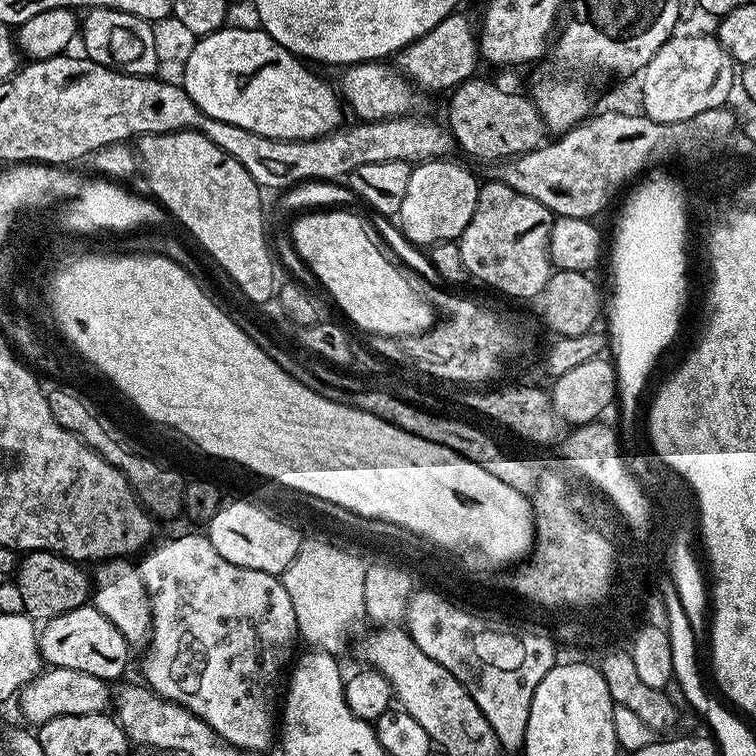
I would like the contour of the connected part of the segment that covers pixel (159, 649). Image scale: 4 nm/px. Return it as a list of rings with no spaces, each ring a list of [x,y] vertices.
[[[188,532],[185,536],[172,536],[169,540],[158,540],[138,560],[142,582],[146,586],[152,607],[152,637],[148,639],[147,648],[143,649],[144,661],[140,664],[141,670],[144,671],[143,683],[162,698],[183,708],[189,708],[194,714],[198,714],[198,718],[202,718],[202,722],[209,724],[219,736],[226,738],[226,742],[240,748],[245,754],[266,751],[271,744],[273,747],[278,736],[276,679],[280,675],[283,677],[286,669],[293,663],[292,647],[298,644],[294,607],[290,600],[290,594],[286,592],[280,576],[271,576],[262,570],[250,570],[246,566],[234,566],[234,562],[226,562],[226,558],[222,558],[222,554],[218,554],[218,550],[214,550],[207,535],[200,533],[199,536],[196,532]]]

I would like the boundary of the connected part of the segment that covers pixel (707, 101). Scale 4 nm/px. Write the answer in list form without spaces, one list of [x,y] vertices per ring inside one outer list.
[[[673,34],[662,45],[639,77],[642,112],[654,122],[682,122],[686,118],[694,118],[694,114],[702,114],[702,110],[725,107],[734,85],[734,61],[715,35],[680,35]]]

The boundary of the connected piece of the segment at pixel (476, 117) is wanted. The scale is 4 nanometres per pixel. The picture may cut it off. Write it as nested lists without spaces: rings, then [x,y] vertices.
[[[473,78],[462,82],[457,88],[451,89],[448,100],[448,120],[446,127],[452,133],[452,139],[464,152],[469,152],[476,160],[495,162],[506,160],[510,156],[521,156],[524,152],[532,152],[546,140],[544,119],[541,118],[535,103],[527,95],[519,96],[516,92],[507,92],[488,80]]]

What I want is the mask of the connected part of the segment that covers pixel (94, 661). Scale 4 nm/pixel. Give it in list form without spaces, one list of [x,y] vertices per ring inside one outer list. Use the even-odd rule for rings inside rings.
[[[91,603],[81,608],[66,610],[66,614],[58,614],[58,618],[43,621],[39,629],[40,659],[45,665],[66,670],[82,670],[82,674],[94,674],[94,678],[102,678],[116,682],[128,668],[128,652],[130,646],[126,638],[102,614],[92,607]],[[120,676],[120,677],[119,677]]]

